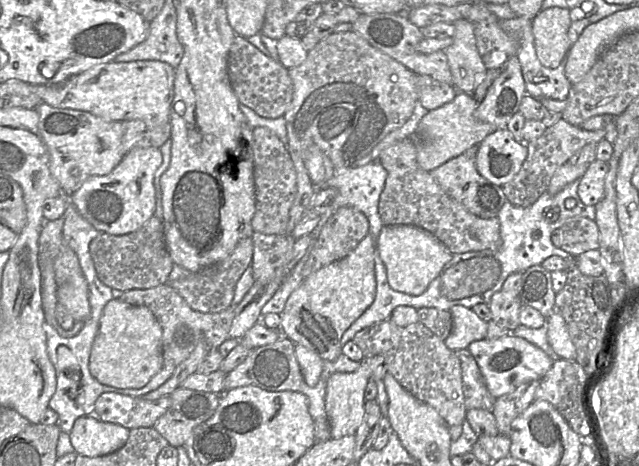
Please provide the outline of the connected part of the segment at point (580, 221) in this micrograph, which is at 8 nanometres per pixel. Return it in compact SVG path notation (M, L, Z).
M585 217L568 219L559 230L562 233L562 246L560 249L573 257L598 249L599 231L595 220Z

